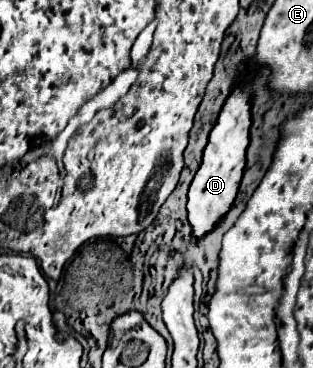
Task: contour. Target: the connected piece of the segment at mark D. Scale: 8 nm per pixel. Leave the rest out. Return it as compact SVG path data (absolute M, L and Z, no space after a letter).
M236 85L228 97L226 107L222 109L218 123L214 125L208 145L204 149L204 159L190 183L188 191L188 221L192 225L192 237L200 239L220 223L220 219L232 207L238 193L238 183L246 165L246 147L248 147L248 129L250 129L250 103L244 85Z

